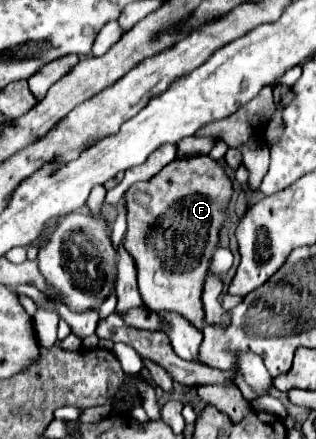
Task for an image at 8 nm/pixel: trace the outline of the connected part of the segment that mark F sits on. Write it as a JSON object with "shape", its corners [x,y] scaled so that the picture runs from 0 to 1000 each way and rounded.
{"shape":[[[665,355],[544,364],[487,405],[424,415],[399,433],[392,460],[405,519],[392,565],[430,592],[437,656],[449,688],[475,706],[557,711],[620,747],[639,747],[639,656],[671,579],[696,560],[696,524],[722,497],[734,437],[734,410],[722,405],[709,374]]]}

